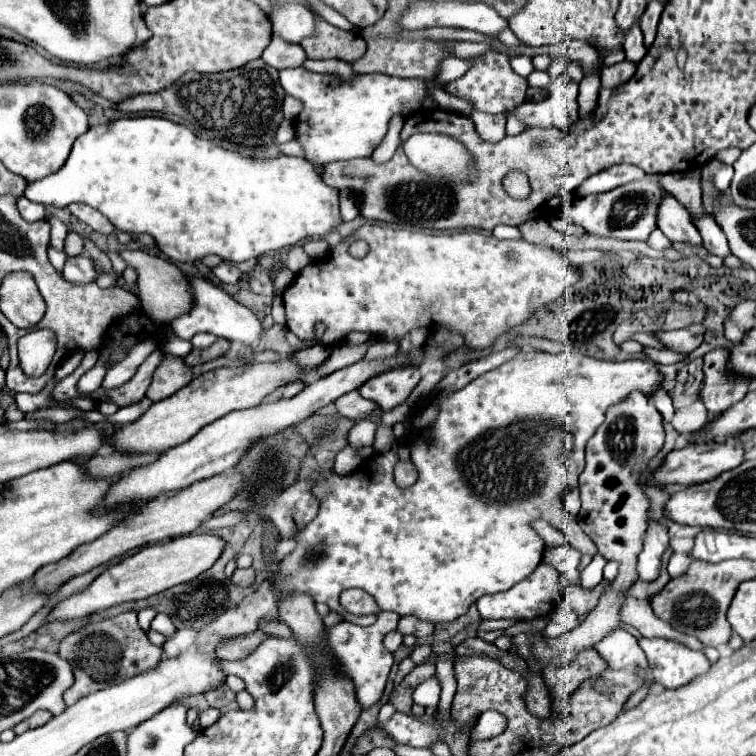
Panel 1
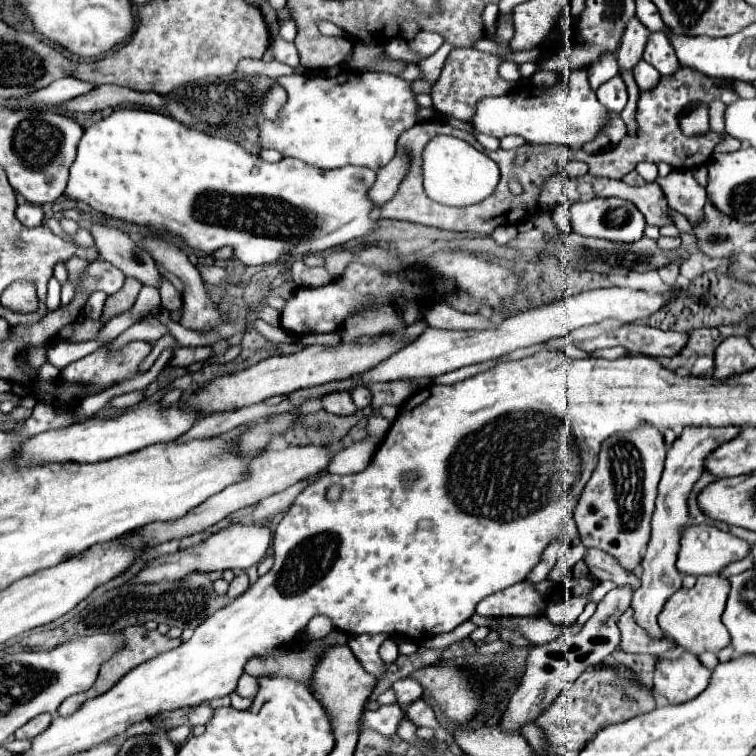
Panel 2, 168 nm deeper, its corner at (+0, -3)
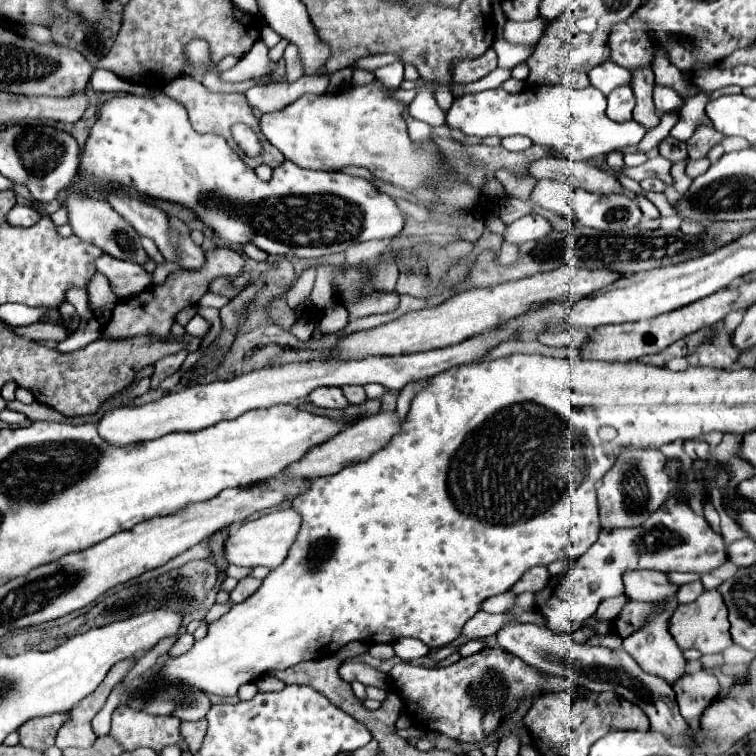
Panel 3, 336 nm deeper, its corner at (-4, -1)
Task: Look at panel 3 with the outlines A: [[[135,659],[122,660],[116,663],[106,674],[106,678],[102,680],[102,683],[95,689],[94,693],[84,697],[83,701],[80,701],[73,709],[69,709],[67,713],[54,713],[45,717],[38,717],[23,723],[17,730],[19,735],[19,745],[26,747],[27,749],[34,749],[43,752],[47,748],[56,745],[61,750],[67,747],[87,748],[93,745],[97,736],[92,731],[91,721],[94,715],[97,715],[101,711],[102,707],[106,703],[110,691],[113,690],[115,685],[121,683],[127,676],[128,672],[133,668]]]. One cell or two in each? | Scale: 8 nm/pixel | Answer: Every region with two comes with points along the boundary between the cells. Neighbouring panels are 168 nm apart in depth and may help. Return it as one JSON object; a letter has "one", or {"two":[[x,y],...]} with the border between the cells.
{"A":{"two":[[67,713],[68,718],[57,731],[54,740],[55,744]]}}

